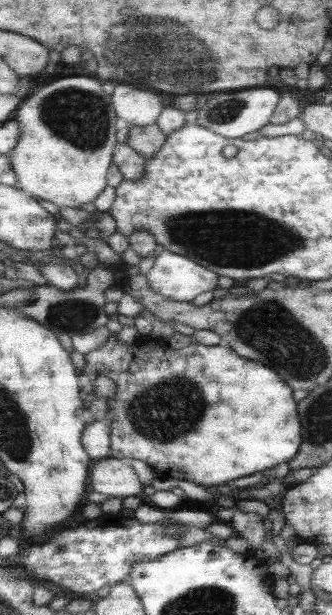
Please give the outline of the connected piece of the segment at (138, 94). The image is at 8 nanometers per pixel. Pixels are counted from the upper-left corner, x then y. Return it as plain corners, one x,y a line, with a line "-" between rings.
116,85
111,96
111,103
117,117
124,119
128,125
146,126
156,123
163,111
164,103
160,101
162,93
134,89
128,85

